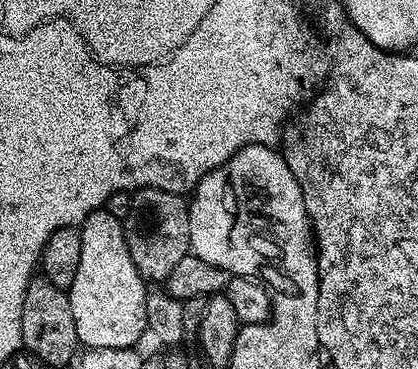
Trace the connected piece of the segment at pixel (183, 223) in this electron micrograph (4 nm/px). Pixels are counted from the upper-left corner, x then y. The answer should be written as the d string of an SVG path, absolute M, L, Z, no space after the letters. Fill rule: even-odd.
M143 187L133 192L132 213L125 219L126 240L136 269L147 281L164 281L190 250L190 208L181 194Z

